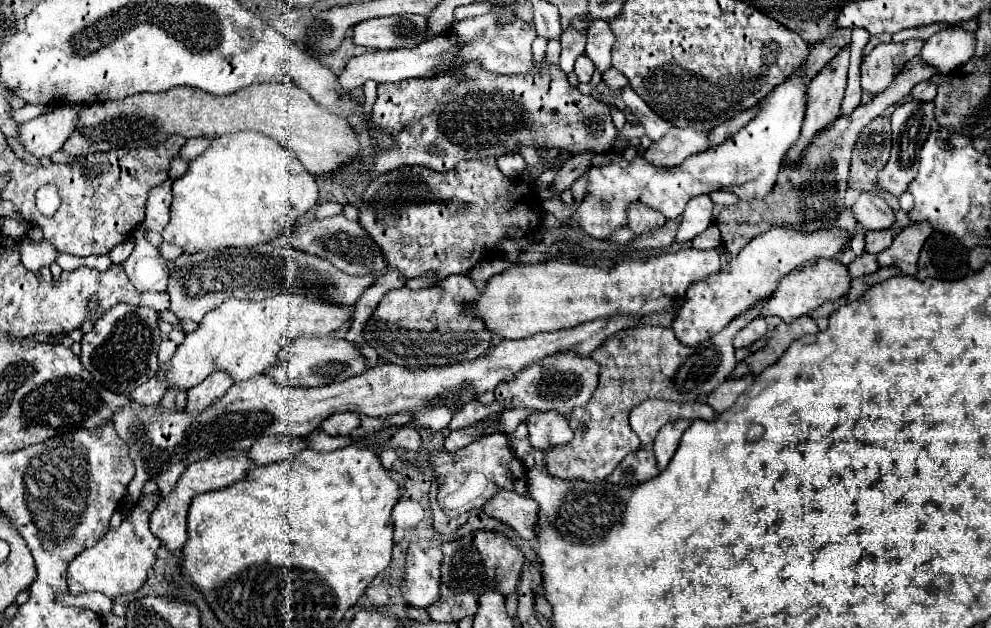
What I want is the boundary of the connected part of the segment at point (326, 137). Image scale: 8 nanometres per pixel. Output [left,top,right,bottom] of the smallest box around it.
[62,82,360,174]

